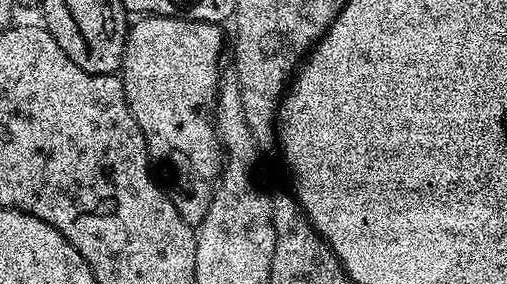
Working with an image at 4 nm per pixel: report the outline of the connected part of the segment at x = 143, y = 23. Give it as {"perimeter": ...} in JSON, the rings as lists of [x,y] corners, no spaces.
{"perimeter":[[[143,16],[136,20],[127,29],[121,79],[129,110],[141,126],[158,177],[167,170],[167,160],[177,162],[181,140],[213,140],[215,121],[208,109],[219,90],[224,29],[176,16]]]}

